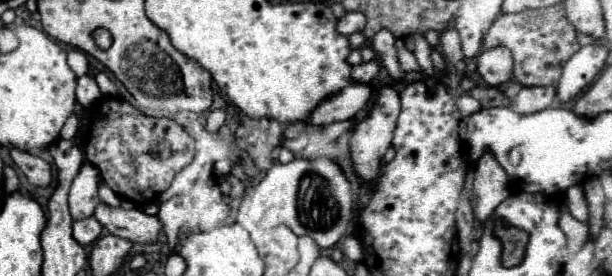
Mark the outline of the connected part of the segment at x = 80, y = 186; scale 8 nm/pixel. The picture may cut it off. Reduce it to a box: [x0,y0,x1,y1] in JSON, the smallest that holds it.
[68,163,100,220]

